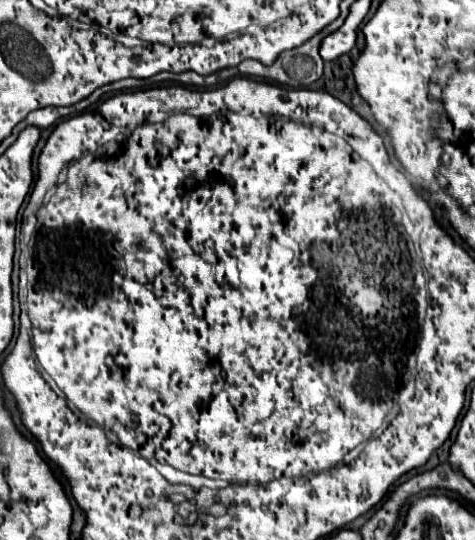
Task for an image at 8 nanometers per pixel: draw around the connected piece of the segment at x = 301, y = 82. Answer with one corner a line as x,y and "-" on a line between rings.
339,16
333,24
325,26
317,36
307,40
303,46
293,48
291,52
283,52
275,64
265,66
265,78
275,80
289,88
309,88
315,80
323,74
323,58
319,54
321,40
341,28
345,22
343,16

